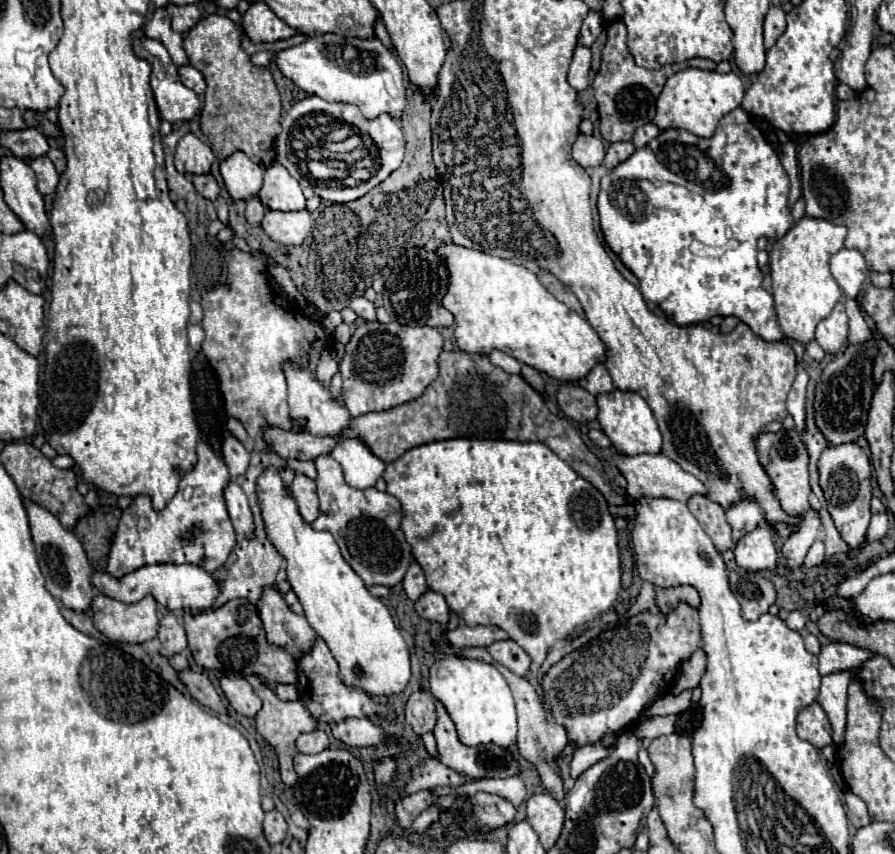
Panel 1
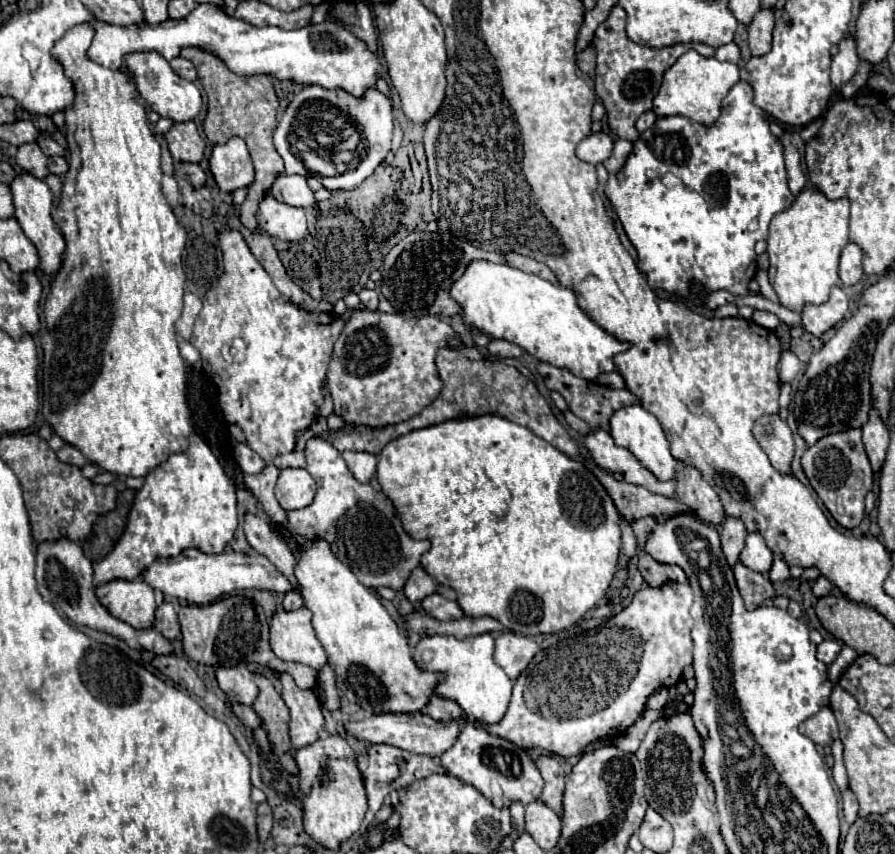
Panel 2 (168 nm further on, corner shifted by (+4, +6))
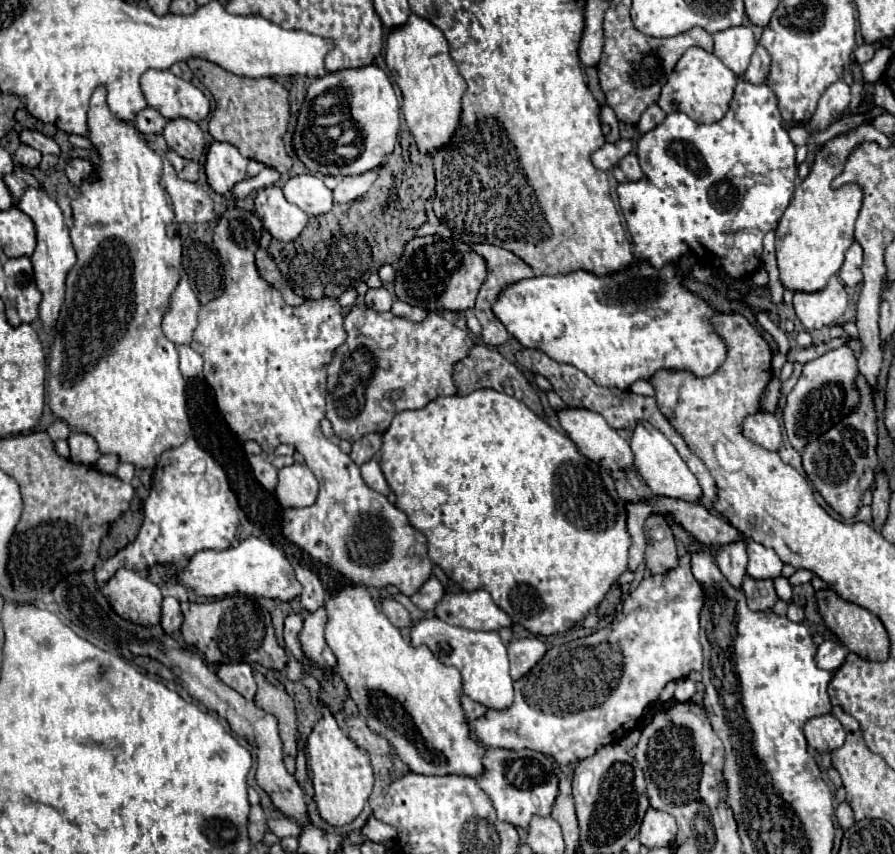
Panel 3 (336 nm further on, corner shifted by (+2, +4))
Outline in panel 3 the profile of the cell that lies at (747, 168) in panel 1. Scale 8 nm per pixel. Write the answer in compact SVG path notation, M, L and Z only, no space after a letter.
M738 81L736 91L734 91L734 99L730 103L728 113L712 125L698 125L696 121L692 121L686 114L674 112L668 114L662 124L652 131L648 131L646 135L642 135L638 141L638 159L640 167L644 171L644 179L640 179L636 185L618 185L618 197L620 197L620 207L628 225L628 231L632 233L632 241L634 241L634 257L638 261L648 259L652 263L652 267L660 269L664 267L664 263L668 261L678 261L682 253L686 253L688 249L700 253L702 249L702 257L706 257L710 263L720 263L726 273L730 277L742 277L746 273L752 273L760 267L760 255L762 255L762 239L768 231L776 229L784 209L788 207L790 199L792 199L792 189L794 189L794 179L796 179L796 157L794 157L796 149L788 137L788 131L782 127L782 117L780 117L780 109L778 109L778 101L776 101L776 93L772 93L772 89L768 85L752 85L746 81Z

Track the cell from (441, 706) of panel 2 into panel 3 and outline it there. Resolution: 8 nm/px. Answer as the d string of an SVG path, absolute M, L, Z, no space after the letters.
M464 697L464 699L462 699L462 705L464 705L464 711L466 711L466 715L468 715L468 719L470 719L470 721L474 721L474 719L482 717L482 715L488 711L488 707L480 705L478 701L472 701L470 697Z

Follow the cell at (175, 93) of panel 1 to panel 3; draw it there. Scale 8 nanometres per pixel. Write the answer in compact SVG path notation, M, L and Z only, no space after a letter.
M148 69L142 75L142 91L148 105L160 111L166 119L184 117L198 123L210 113L210 101L206 95L170 71Z

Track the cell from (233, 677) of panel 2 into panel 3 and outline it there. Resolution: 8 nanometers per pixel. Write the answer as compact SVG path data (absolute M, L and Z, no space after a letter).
M224 663L218 667L218 677L246 699L254 699L256 683L248 663Z

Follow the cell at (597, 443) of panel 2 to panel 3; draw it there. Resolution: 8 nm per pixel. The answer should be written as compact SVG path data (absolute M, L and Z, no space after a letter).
M566 407L556 411L558 421L562 425L562 429L566 431L566 435L572 439L572 443L576 445L576 449L580 449L580 453L584 453L590 461L596 461L602 467L608 469L626 469L634 465L634 457L632 457L632 449L628 445L626 439L622 439L606 421L600 413L594 413L590 409L576 409L576 407Z

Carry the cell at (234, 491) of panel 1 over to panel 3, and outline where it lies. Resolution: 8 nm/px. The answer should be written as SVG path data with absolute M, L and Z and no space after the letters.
M294 565L296 569L296 577L298 581L302 583L302 595L300 595L300 601L302 601L302 607L310 613L314 613L318 607L322 607L326 603L326 589L322 587L320 579L306 567L300 567L300 565Z

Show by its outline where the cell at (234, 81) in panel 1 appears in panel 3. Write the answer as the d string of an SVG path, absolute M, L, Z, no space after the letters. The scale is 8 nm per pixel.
M188 59L188 67L216 99L216 111L210 117L210 135L216 141L232 143L244 157L274 167L286 175L292 167L292 157L282 141L290 123L288 89L270 77L238 77L206 59Z

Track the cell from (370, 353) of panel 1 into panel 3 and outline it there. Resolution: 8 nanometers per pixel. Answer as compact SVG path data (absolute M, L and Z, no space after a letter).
M354 305L352 311L344 317L344 329L348 333L346 341L334 351L332 361L328 363L328 421L332 423L334 435L346 441L358 441L368 433L384 433L394 415L406 409L422 409L428 401L438 395L456 395L456 385L452 381L452 367L456 361L468 355L472 347L472 337L468 331L458 329L454 323L446 321L438 313L430 313L426 321L412 323L402 317L392 315L390 311L374 311L368 307Z

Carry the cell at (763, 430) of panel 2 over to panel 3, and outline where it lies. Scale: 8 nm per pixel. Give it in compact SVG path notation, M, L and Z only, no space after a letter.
M754 413L744 417L742 421L742 433L746 439L750 439L752 443L770 449L770 451L778 451L780 447L780 423L776 419L776 415L772 413Z

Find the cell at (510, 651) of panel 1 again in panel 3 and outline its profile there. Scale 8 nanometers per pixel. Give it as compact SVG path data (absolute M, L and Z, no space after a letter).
M536 637L512 641L508 645L510 677L514 681L520 679L520 677L524 677L524 673L528 673L532 669L532 665L536 665L536 661L540 661L540 657L544 657L544 653L546 653L546 647Z

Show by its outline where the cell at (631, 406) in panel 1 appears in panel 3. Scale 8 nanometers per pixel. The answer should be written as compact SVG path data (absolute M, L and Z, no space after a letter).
M646 421L638 423L638 427L632 433L630 447L632 447L632 453L634 453L636 471L638 471L640 479L646 481L646 485L652 491L652 495L682 499L682 501L688 501L688 503L698 503L700 501L702 489L698 485L698 479L692 475L688 465L682 461L682 457L674 449L674 445L658 429L654 429Z

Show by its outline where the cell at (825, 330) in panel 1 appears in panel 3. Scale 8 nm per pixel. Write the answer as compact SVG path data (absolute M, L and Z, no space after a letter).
M832 275L828 285L816 293L794 293L794 311L806 329L834 325L848 307L848 295L838 275Z

